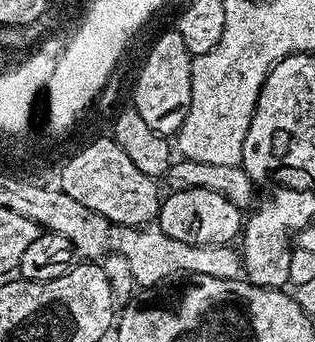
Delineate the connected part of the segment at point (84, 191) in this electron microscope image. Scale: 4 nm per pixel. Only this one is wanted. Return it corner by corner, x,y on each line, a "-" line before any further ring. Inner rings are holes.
112,139
91,142
86,149
79,150
69,162
64,162
61,169
63,171
62,191
116,226
145,227
152,222
149,220
156,215
157,209
159,213
158,182
154,178
143,175
143,171
139,171
139,167
135,167
135,163
131,163
131,159
123,155
121,148

